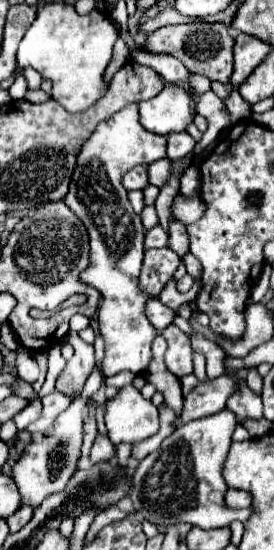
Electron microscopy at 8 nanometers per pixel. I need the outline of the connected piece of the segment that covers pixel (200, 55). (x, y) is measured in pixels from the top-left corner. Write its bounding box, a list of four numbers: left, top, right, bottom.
[146,22,234,84]

